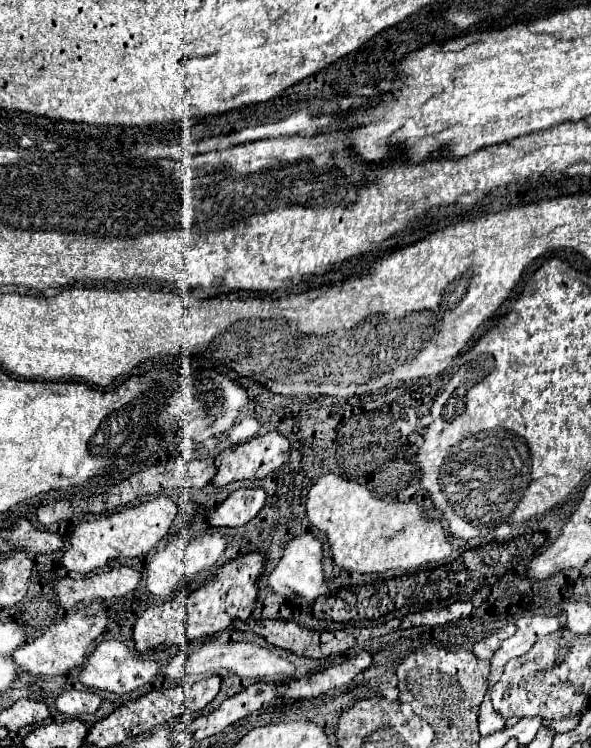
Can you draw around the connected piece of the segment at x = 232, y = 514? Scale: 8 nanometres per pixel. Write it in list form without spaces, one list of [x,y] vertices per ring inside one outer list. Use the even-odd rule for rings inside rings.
[[[241,488],[235,490],[217,510],[207,518],[211,526],[243,526],[265,506],[265,488]]]

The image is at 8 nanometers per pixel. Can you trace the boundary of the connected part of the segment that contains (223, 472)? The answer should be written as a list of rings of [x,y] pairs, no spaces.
[[[269,432],[265,436],[259,436],[259,438],[253,438],[249,442],[243,442],[243,444],[237,444],[237,446],[231,446],[227,448],[225,452],[221,452],[217,458],[215,458],[215,468],[217,468],[217,474],[215,478],[211,480],[213,486],[225,486],[233,480],[255,480],[255,478],[265,478],[269,476],[275,468],[279,468],[289,456],[289,440],[279,434],[279,432]]]

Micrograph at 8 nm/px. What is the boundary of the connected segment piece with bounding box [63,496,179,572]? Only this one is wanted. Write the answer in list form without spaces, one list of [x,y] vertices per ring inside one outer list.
[[[159,496],[151,502],[143,502],[123,512],[81,522],[71,534],[71,548],[65,552],[63,564],[67,570],[91,572],[95,568],[103,568],[105,564],[109,564],[109,560],[145,556],[169,532],[177,516],[179,516],[177,502],[169,496]]]

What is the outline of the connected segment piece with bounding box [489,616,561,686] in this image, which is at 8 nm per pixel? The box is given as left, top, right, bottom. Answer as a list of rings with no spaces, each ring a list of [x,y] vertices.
[[[527,616],[527,618],[519,618],[517,620],[517,634],[507,638],[501,648],[497,650],[497,654],[491,660],[491,676],[489,676],[489,686],[493,686],[493,682],[497,682],[497,678],[501,678],[501,670],[505,666],[505,662],[509,658],[517,658],[527,654],[527,650],[531,650],[531,646],[555,632],[559,626],[557,616]]]

